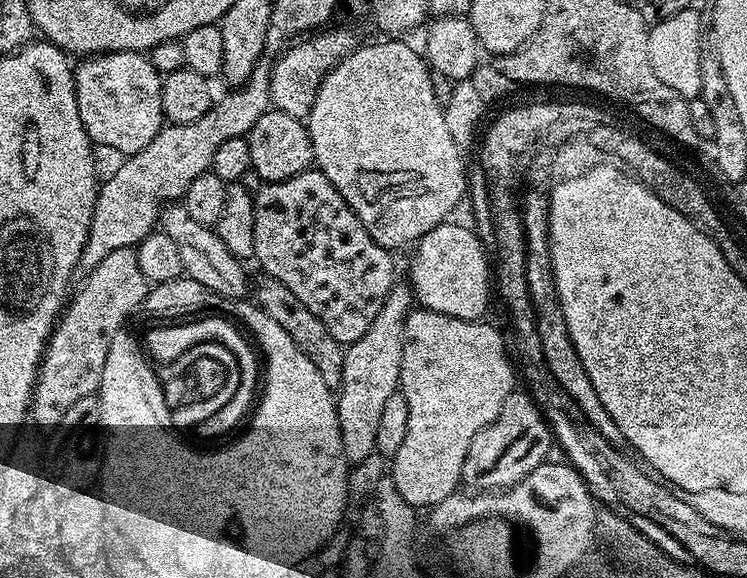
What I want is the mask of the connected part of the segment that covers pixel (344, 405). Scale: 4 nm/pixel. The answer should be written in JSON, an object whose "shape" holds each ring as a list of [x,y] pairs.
{"shape":[[[393,283],[390,294],[386,294],[386,302],[382,302],[382,310],[378,310],[378,318],[370,322],[370,330],[366,330],[358,342],[345,347],[342,382],[335,401],[338,426],[342,430],[342,446],[349,465],[356,466],[376,452],[374,438],[378,434],[378,417],[390,394],[394,394],[400,386],[404,323],[413,308],[411,287],[407,283]]]}

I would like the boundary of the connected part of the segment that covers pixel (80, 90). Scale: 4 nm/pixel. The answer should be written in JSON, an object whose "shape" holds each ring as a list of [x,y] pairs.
{"shape":[[[106,52],[99,56],[81,59],[75,65],[76,101],[78,114],[82,118],[82,126],[91,138],[93,145],[113,148],[121,152],[121,157],[133,156],[138,150],[150,146],[150,142],[165,127],[166,121],[162,114],[162,76],[154,70],[147,55],[139,52]]]}

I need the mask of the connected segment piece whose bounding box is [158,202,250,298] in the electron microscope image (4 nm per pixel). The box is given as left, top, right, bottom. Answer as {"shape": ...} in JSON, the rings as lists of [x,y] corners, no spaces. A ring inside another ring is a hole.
{"shape":[[[183,203],[165,204],[160,210],[158,228],[176,243],[178,254],[182,258],[184,275],[194,278],[194,282],[202,282],[202,286],[220,296],[244,298],[249,295],[250,276],[248,280],[248,272],[244,269],[247,267],[234,254],[230,254],[230,250],[226,250],[215,227],[207,228],[202,226],[202,222],[194,222]]]}

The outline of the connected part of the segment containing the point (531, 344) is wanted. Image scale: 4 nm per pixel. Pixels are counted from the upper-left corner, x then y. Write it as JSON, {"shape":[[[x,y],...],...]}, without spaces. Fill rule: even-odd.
{"shape":[[[523,229],[520,231],[520,252],[504,252],[504,248],[496,252],[498,290],[501,300],[510,314],[510,320],[516,328],[518,336],[516,350],[525,372],[524,378],[529,385],[526,386],[533,400],[542,405],[545,419],[548,421],[557,443],[563,447],[573,467],[587,481],[593,497],[602,504],[603,502],[606,503],[603,505],[620,504],[626,506],[632,512],[643,514],[664,528],[667,528],[671,523],[680,525],[682,522],[682,524],[686,524],[685,528],[692,529],[692,532],[702,534],[707,531],[708,523],[698,514],[696,508],[663,481],[650,475],[641,465],[636,466],[624,455],[626,453],[614,447],[608,439],[603,438],[600,431],[594,430],[588,419],[582,414],[581,408],[562,390],[560,383],[545,369],[545,358],[541,352],[541,343],[538,342],[536,318],[529,298],[528,283],[525,280],[526,256],[525,230]],[[512,276],[516,276],[516,280],[512,280]],[[635,499],[641,500],[644,505],[640,505]],[[680,512],[686,512],[686,520],[680,520]]]}

